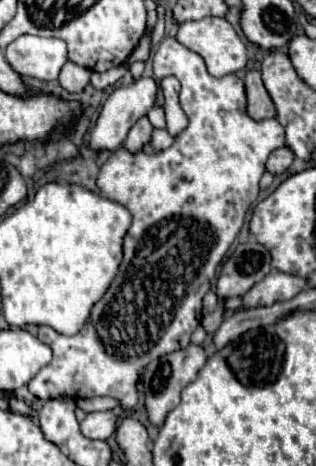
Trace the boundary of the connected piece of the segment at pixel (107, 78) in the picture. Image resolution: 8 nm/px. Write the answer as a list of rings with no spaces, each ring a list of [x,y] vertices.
[[[121,65],[119,69],[109,69],[107,73],[93,73],[89,83],[91,83],[95,89],[105,89],[107,85],[113,85],[115,81],[119,81],[119,79],[125,75],[125,71],[127,71],[127,65]]]

